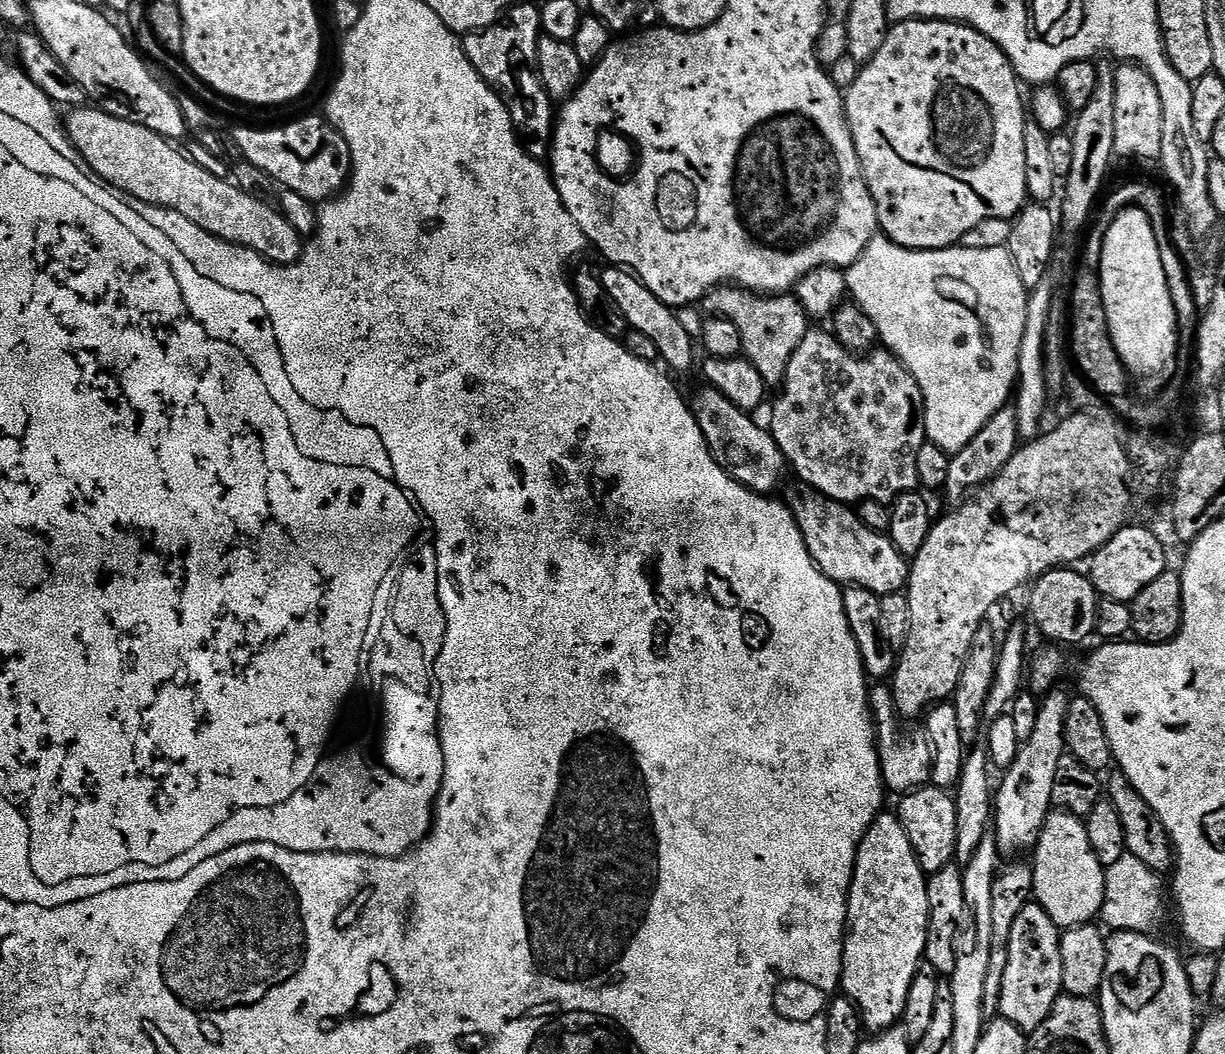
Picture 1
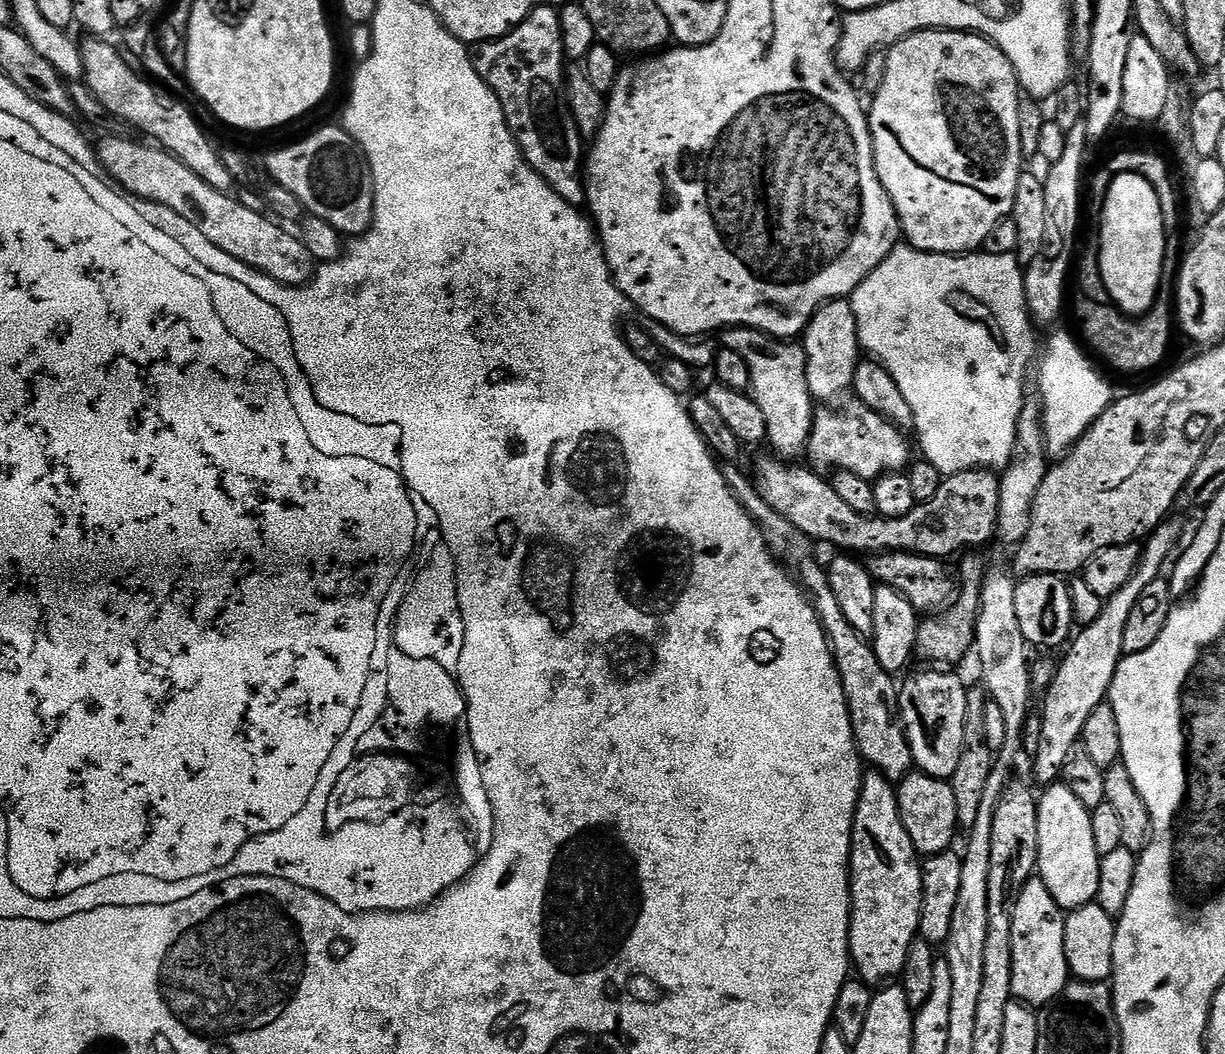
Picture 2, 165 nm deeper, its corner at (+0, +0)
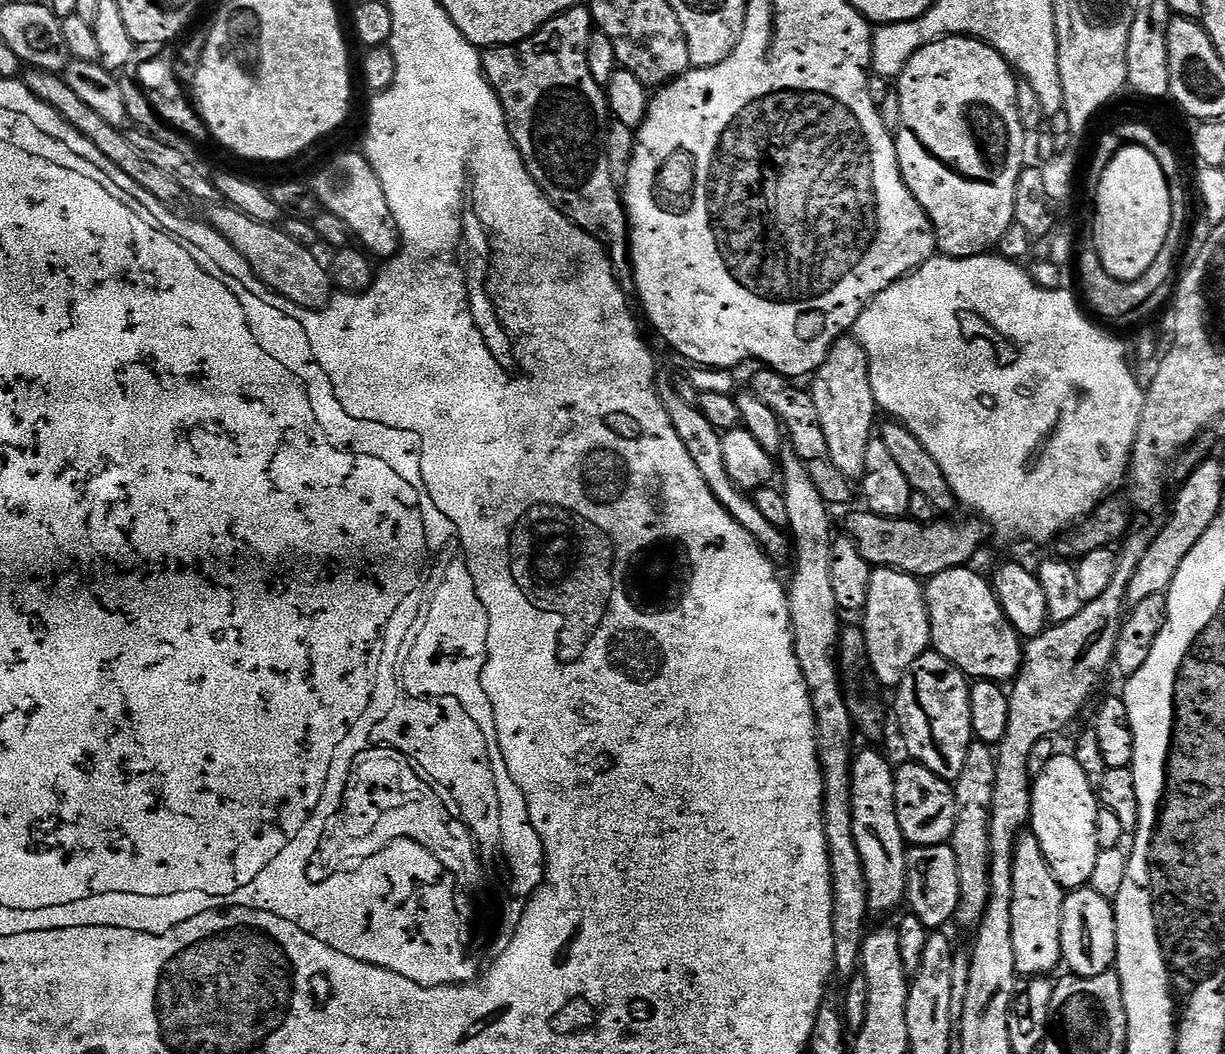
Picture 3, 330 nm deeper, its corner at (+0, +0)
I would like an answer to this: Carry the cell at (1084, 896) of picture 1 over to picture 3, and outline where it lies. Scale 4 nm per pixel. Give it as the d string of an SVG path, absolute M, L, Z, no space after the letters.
M1056 755L1046 762L1046 770L1035 777L1030 832L1038 838L1054 878L1065 890L1085 887L1091 881L1094 862L1100 853L1096 825L1100 809L1094 785L1086 778L1082 766L1078 766L1075 755Z

